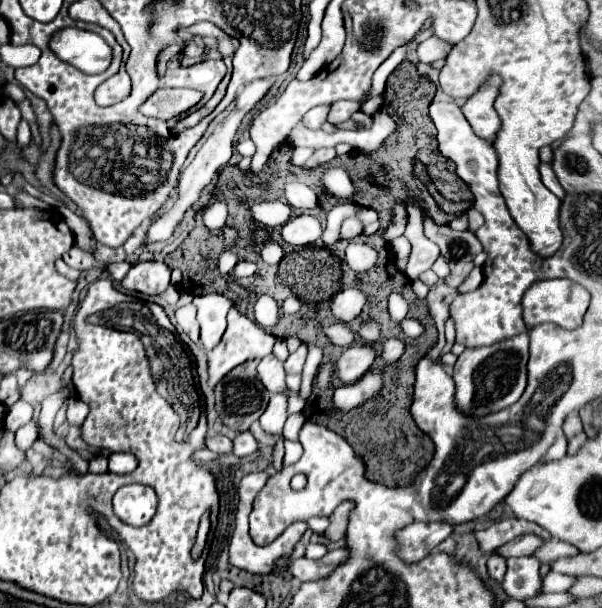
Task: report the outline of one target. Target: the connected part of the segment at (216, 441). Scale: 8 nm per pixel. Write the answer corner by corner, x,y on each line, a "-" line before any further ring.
222,434
210,438
206,442
206,446
208,446
208,450
212,450
216,454
230,454
232,452
232,440
228,436
222,436

